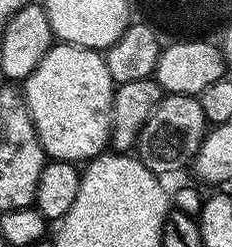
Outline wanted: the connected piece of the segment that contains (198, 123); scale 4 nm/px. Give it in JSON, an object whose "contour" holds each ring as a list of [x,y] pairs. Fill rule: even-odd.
{"contour":[[[170,93],[162,96],[161,102],[145,120],[145,126],[137,137],[136,156],[152,173],[166,175],[177,173],[185,164],[192,162],[205,141],[207,122],[203,115],[200,96],[191,93]]]}

